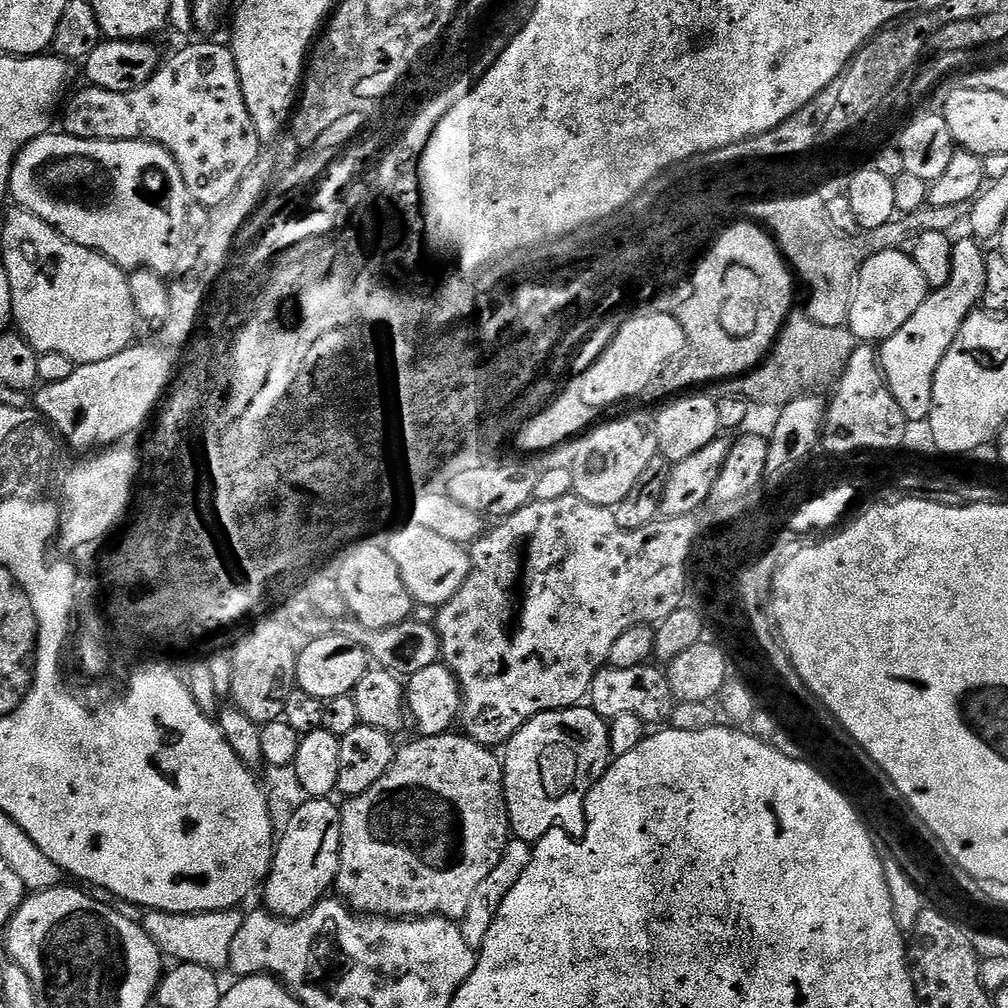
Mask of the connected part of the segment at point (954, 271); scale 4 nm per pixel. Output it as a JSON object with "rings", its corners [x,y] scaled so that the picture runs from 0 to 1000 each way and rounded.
{"rings":[[[949,237],[944,243],[942,280],[922,289],[915,304],[911,304],[911,308],[907,308],[905,314],[895,322],[895,327],[891,327],[891,331],[883,331],[883,335],[876,337],[871,345],[873,366],[883,383],[883,391],[887,391],[887,399],[891,399],[895,411],[906,422],[916,422],[920,418],[927,399],[927,371],[931,371],[931,363],[935,363],[938,347],[946,343],[946,335],[950,335],[954,319],[963,310],[969,309],[976,297],[978,250],[971,246],[973,243],[967,237],[959,237]]]}

